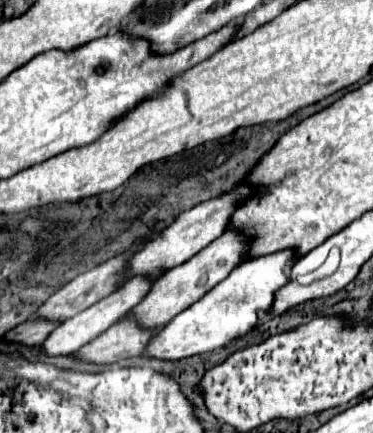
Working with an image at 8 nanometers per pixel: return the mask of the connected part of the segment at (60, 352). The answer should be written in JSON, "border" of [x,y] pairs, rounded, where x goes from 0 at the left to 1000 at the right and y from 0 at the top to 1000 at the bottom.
{"border":[[[357,642],[340,656],[330,656],[319,670],[308,670],[298,684],[255,697],[249,707],[239,707],[233,716],[223,716],[217,725],[201,725],[201,734],[185,734],[174,744],[164,744],[110,794],[110,813],[126,822],[180,822],[180,818],[201,818],[217,799],[228,799],[233,790],[244,790],[260,771],[282,767],[292,753],[303,753],[314,739],[324,739],[340,716],[351,716],[367,697],[383,693],[383,684],[399,674],[405,651],[394,642]]]}

